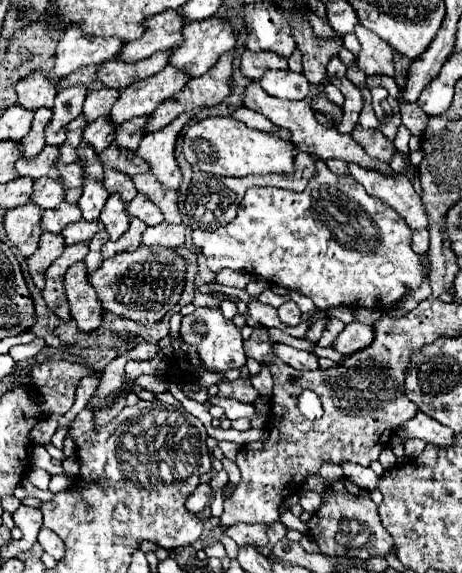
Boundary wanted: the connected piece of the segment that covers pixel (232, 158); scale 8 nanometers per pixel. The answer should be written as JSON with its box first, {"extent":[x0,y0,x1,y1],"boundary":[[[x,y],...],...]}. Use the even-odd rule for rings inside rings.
{"extent":[183,116,295,176],"boundary":[[[209,116],[185,128],[183,154],[193,170],[217,176],[249,176],[249,174],[289,174],[293,172],[295,148],[279,136],[253,130],[233,116]]]}

